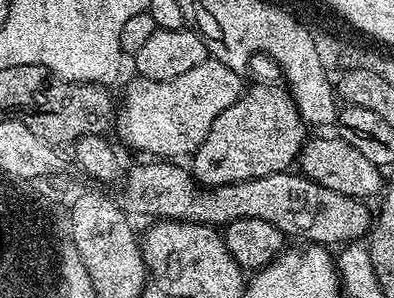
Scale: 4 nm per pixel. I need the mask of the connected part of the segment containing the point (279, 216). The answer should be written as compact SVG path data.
M143 162L147 163L139 163L136 167L134 164L121 183L121 203L132 216L155 215L151 217L159 221L177 219L184 223L206 223L216 229L238 219L269 221L269 225L281 229L284 236L311 239L307 241L315 245L346 245L362 240L373 223L373 215L367 212L366 202L333 193L333 189L317 185L302 173L291 175L290 170L278 171L249 181L204 189L196 183L195 176L186 166L175 164L178 162Z

